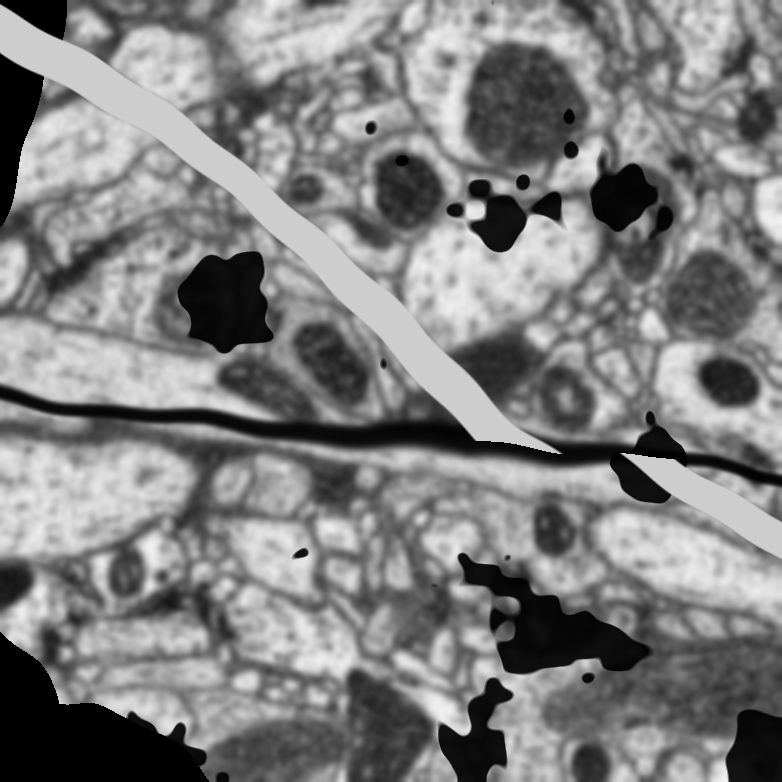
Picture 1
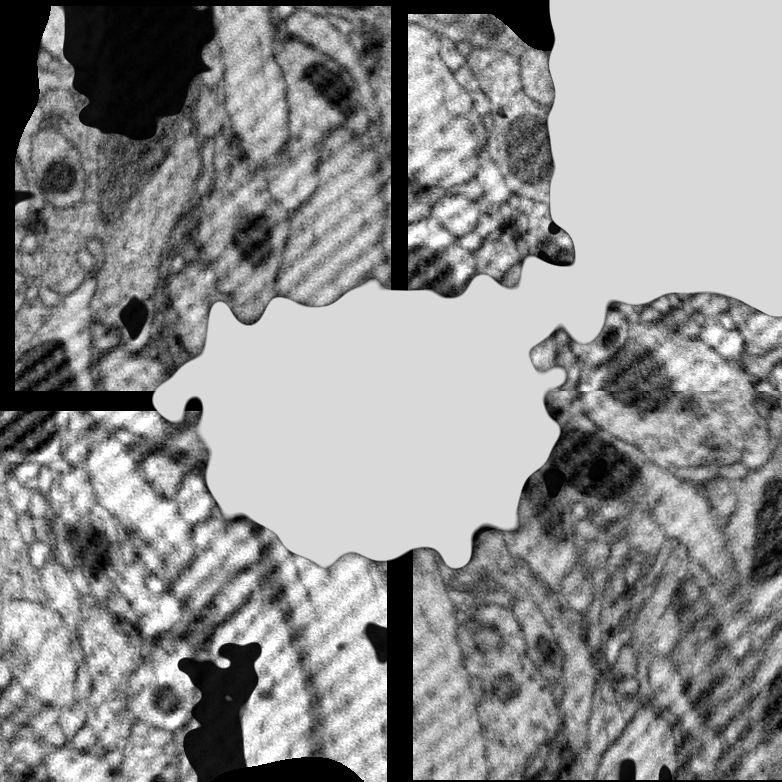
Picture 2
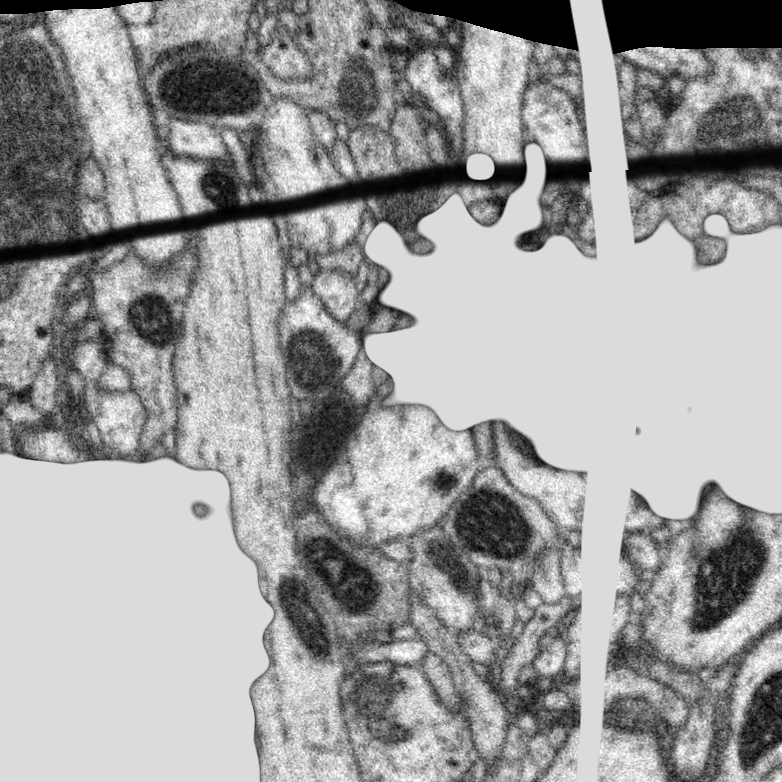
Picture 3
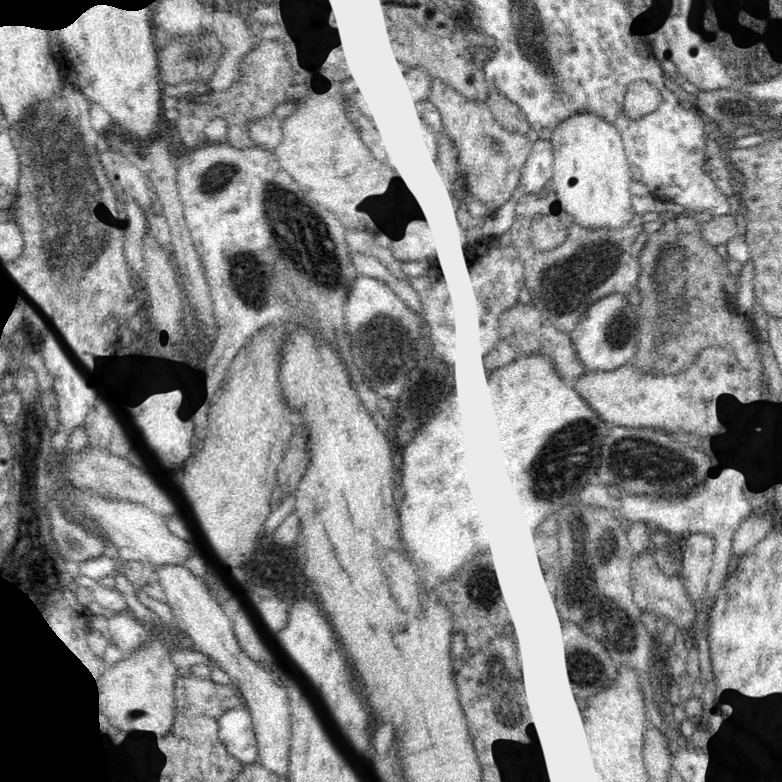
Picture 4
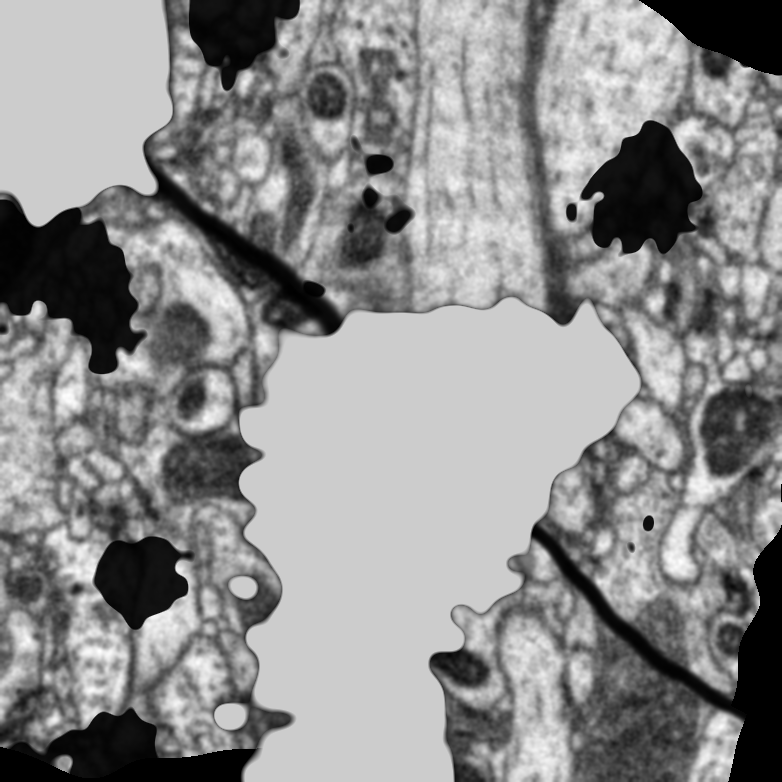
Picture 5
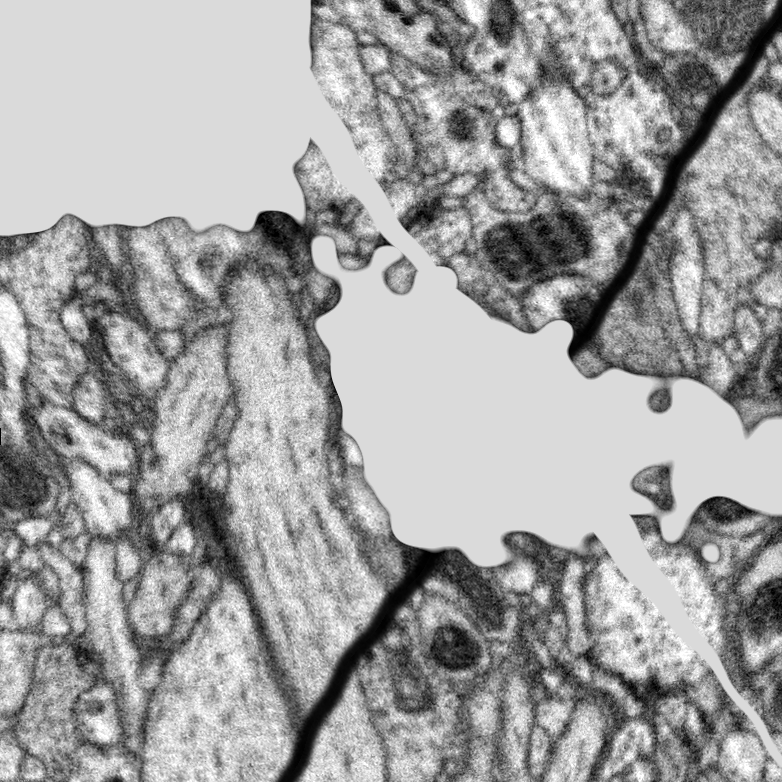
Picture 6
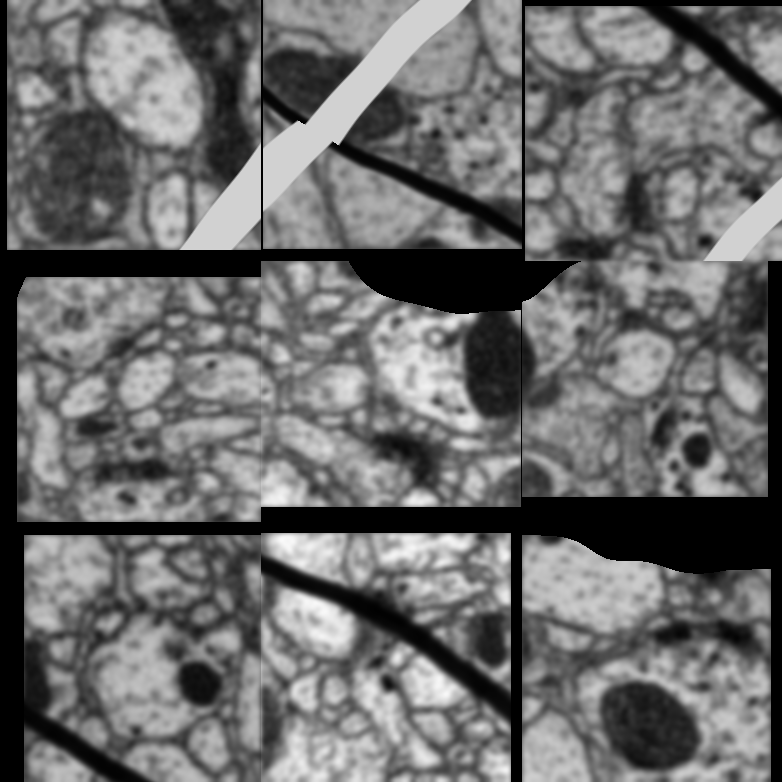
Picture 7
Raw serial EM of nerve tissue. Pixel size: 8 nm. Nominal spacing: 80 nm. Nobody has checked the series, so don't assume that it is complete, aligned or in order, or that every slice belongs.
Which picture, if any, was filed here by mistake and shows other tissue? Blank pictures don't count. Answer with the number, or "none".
7

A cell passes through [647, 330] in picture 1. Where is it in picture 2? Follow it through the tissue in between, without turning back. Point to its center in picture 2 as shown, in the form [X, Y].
[492, 180]

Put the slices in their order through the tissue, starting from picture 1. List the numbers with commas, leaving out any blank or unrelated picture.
1, 3, 2, 5, 6, 4

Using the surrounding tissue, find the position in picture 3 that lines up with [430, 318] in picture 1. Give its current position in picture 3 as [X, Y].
[356, 497]

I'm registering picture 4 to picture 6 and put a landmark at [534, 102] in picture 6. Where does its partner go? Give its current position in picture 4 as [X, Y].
[566, 118]

